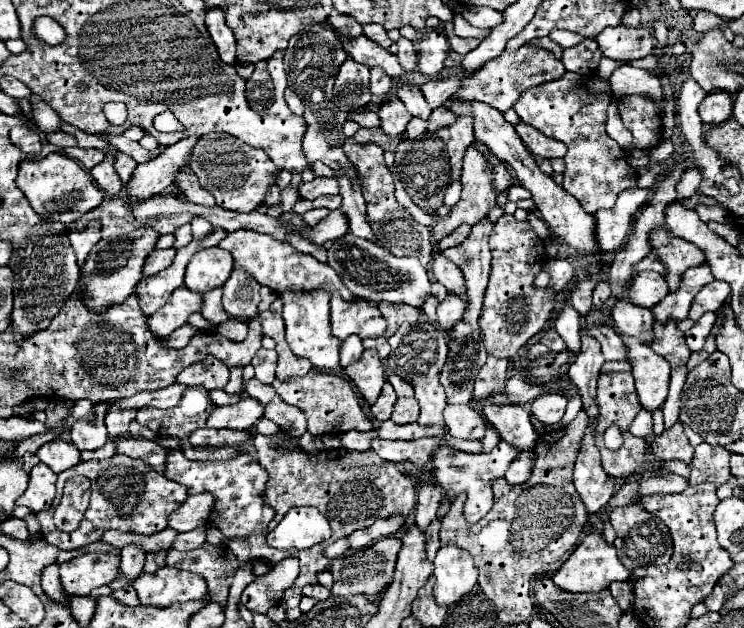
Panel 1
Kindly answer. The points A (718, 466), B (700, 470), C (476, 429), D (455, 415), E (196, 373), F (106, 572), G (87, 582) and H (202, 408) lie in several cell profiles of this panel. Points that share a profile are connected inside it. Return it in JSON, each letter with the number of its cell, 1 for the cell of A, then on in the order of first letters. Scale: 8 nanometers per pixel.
{"A":1,"B":1,"C":2,"D":2,"E":3,"F":4,"G":4,"H":5}

